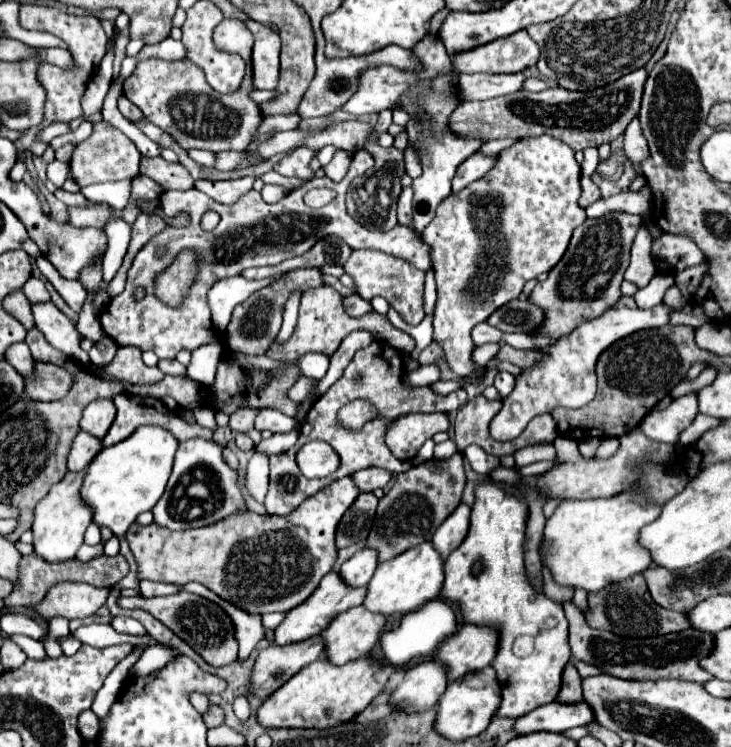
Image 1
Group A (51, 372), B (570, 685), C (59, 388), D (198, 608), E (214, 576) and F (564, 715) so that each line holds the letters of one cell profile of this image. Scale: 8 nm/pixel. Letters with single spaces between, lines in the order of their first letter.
A C
B
D
E
F

